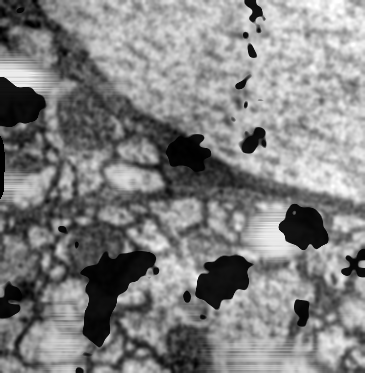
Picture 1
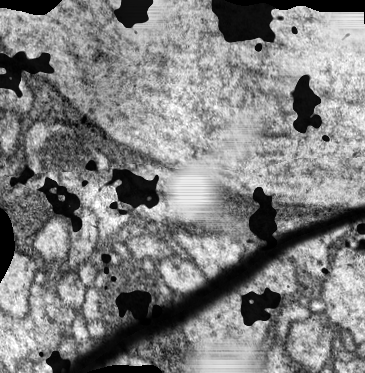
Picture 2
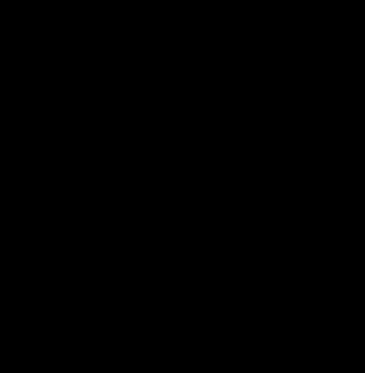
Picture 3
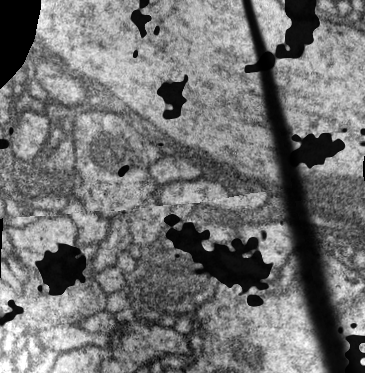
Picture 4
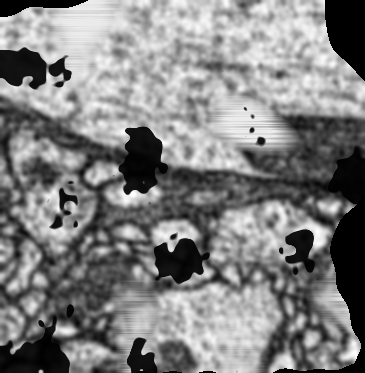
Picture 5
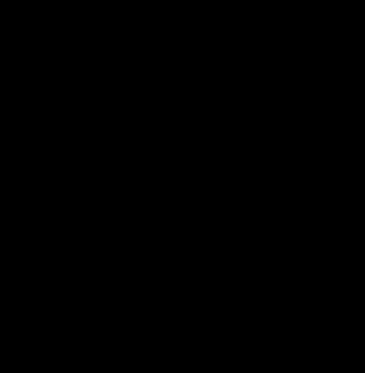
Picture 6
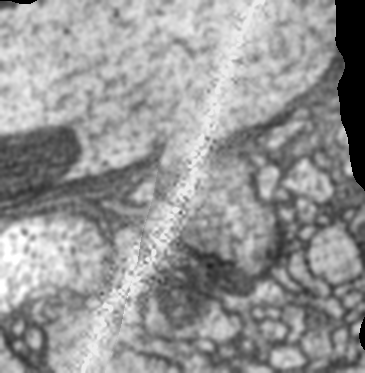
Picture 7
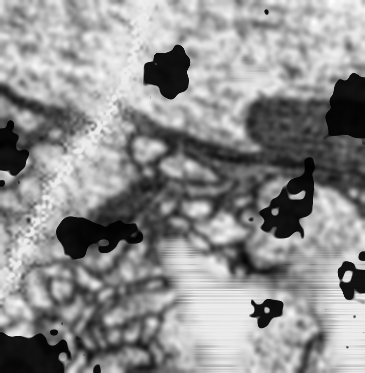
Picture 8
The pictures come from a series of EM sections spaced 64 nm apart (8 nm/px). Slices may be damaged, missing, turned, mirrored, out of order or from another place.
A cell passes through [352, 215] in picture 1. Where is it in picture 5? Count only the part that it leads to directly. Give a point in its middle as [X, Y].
[330, 207]

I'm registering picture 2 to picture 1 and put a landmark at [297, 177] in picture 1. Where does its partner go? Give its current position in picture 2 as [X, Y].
[318, 195]

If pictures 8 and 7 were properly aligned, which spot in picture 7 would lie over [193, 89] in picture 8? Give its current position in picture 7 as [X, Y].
[134, 106]

